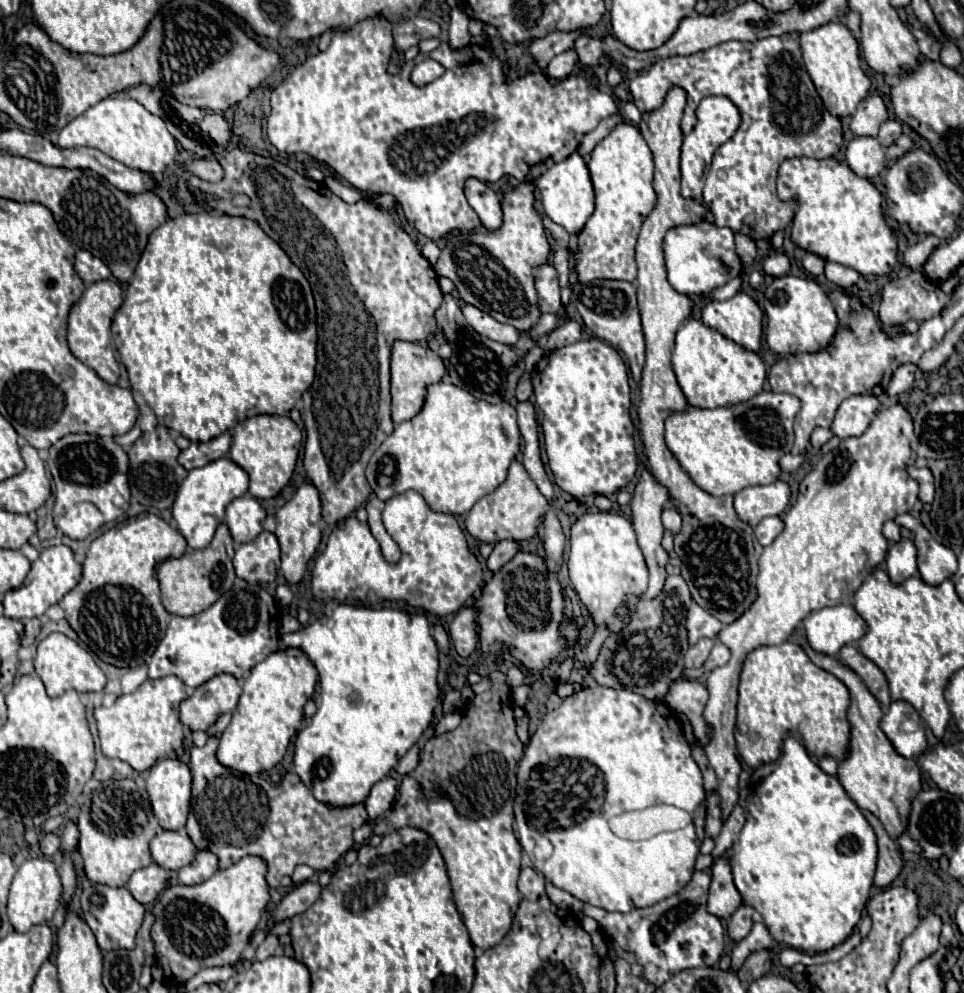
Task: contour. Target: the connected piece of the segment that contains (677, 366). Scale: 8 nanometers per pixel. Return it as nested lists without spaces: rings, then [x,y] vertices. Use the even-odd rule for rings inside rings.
[[[689,318],[677,330],[671,364],[687,402],[697,408],[739,404],[759,394],[765,382],[765,364],[755,352],[745,350],[697,318]]]

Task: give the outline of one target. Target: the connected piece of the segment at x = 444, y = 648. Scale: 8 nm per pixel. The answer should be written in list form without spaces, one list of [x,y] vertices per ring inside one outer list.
[[[437,624],[437,626],[435,626],[435,630],[433,630],[433,638],[435,638],[435,642],[437,642],[439,650],[441,650],[441,652],[445,652],[445,654],[449,654],[449,650],[451,650],[449,636],[447,636],[447,632],[443,630],[443,626],[441,626],[441,624]]]

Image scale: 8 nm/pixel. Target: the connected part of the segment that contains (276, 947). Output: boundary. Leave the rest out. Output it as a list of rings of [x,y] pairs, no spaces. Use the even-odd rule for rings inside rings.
[[[269,934],[269,936],[263,940],[263,944],[257,948],[255,958],[257,958],[257,960],[265,960],[267,956],[281,956],[281,954],[283,954],[283,946],[281,946],[279,938],[277,938],[275,934]]]

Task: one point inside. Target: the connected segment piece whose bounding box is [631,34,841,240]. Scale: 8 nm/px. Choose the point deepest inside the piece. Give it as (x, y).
(782, 116)

